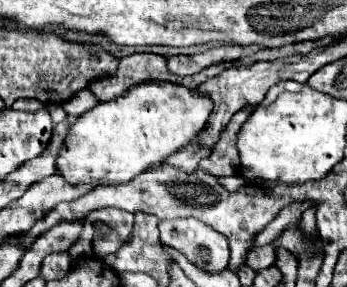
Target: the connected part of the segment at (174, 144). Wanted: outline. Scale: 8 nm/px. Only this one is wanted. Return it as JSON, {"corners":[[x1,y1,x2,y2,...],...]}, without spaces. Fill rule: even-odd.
{"corners":[[164,81,136,85,136,89,128,89,108,103,98,103,72,121,58,157,58,171,72,185,128,183,192,143,204,131,210,113,212,99,196,89]]}

